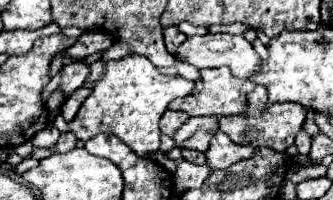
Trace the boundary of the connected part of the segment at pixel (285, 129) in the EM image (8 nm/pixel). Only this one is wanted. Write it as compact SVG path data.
M257 86L247 96L247 116L243 116L243 118L219 118L219 130L225 130L225 134L237 144L269 146L277 152L285 152L295 142L295 136L301 132L301 126L303 126L307 112L309 110L305 106L293 104L293 102L269 104L265 86Z

